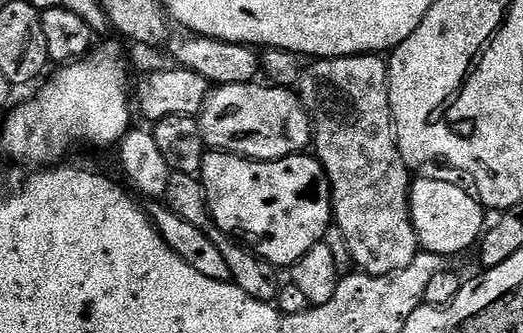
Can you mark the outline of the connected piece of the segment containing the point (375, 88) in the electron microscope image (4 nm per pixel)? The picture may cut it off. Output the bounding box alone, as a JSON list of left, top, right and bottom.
[299,53,419,277]

